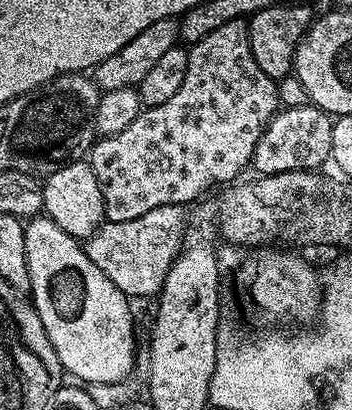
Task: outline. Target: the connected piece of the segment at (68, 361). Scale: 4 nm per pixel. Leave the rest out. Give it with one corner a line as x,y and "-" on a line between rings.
38,215
28,218
25,227
25,254
29,268
31,300
34,307
37,308
37,314
43,323
43,327
47,331
47,339
51,339
51,347
55,347
55,355
59,359
62,370
68,376
70,373
71,376
78,377
81,380
78,382
89,387
94,387
93,385
117,385
120,381
127,380
129,372
133,369
133,309
129,306
132,305
130,298
126,297
123,291
119,291
119,287
115,287
115,283
111,283
111,279
107,279
107,275
103,275
103,271
99,271
99,267
95,267
95,263
91,263
91,259
85,253
84,244
78,238
67,235
67,231
63,231
63,227
59,227
59,223
55,223
50,217

